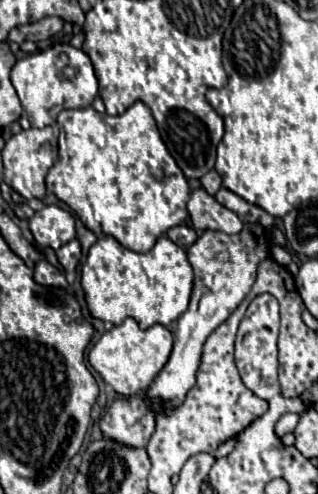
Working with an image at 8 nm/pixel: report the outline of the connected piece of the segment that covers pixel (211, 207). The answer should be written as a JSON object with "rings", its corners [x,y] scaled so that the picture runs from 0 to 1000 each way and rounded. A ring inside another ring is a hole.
{"rings":[[[635,379],[604,387],[597,407],[591,407],[591,431],[597,431],[604,455],[635,468],[673,464],[673,468],[730,476],[730,472],[755,472],[755,464],[761,464],[755,439],[742,439],[742,431],[730,431],[723,423],[692,415]]]}

